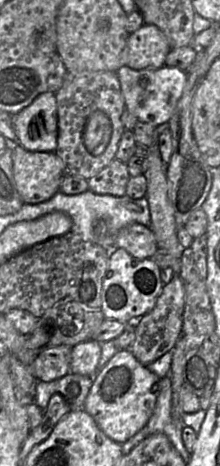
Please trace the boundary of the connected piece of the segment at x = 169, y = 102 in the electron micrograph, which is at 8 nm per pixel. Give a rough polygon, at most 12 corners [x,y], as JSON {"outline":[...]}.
{"outline":[[166,65],[116,73],[125,109],[154,126],[172,117],[188,79]]}

